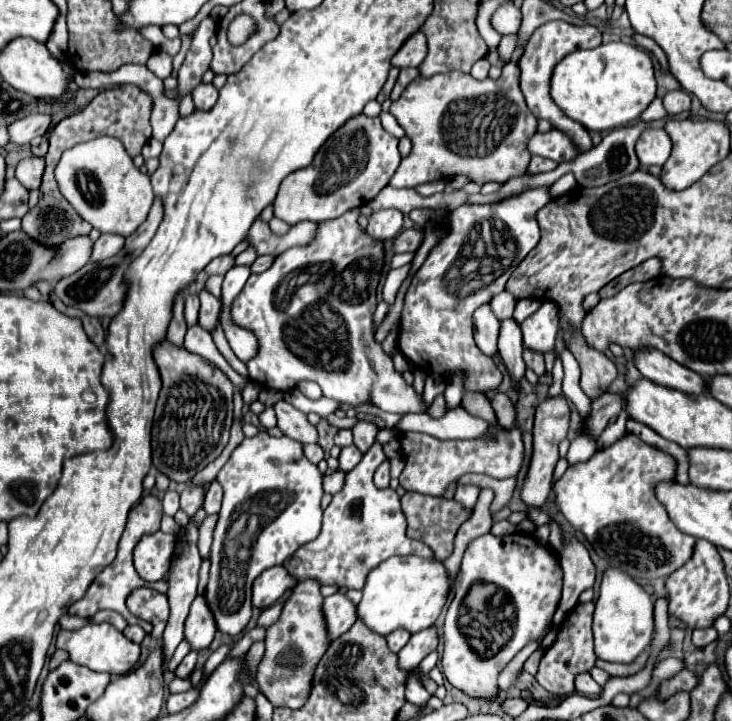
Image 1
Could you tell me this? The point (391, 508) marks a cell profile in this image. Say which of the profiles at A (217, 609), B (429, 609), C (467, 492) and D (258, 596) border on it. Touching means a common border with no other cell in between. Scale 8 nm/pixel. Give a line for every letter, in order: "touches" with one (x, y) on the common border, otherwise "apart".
A: touches (309, 541)
B: touches (394, 556)
C: apart
D: touches (291, 574)

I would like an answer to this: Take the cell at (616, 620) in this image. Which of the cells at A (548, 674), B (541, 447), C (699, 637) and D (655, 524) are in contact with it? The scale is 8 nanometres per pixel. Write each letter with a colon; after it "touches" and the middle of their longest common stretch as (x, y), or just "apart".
A: touches (592, 631)
B: apart
C: apart
D: touches (625, 572)

